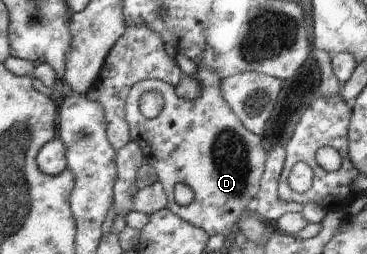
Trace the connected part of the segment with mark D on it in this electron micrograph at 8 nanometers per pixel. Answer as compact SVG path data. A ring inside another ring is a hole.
M197 67L196 80L200 85L200 94L188 100L177 97L174 87L167 82L151 78L137 82L128 91L125 108L125 119L130 129L130 137L137 140L145 163L156 171L158 182L161 183L168 199L169 208L177 217L183 221L203 229L209 237L223 234L225 237L235 228L237 218L241 212L253 207L257 191L259 191L260 179L262 178L266 164L266 151L261 146L262 137L251 133L242 124L242 121L233 113L226 104L220 90L222 80L213 70ZM147 89L157 89L165 97L161 115L155 119L145 119L139 111L139 97ZM175 183L185 183L194 193L194 200L187 206L179 206L173 198L173 187Z

